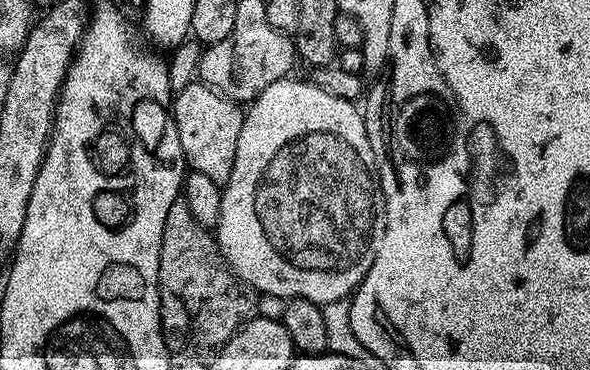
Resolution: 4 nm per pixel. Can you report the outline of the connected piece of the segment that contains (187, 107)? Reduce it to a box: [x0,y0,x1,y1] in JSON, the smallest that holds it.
[172,82,244,185]

